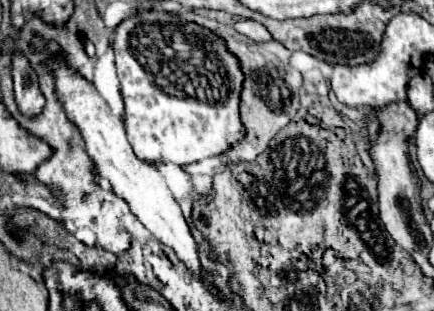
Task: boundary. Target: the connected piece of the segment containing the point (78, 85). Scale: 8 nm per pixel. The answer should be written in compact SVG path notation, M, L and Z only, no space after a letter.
M33 35L33 39L29 41L29 47L33 53L41 53L45 51L49 57L45 61L47 65L47 71L53 75L55 79L55 95L57 99L61 101L65 113L67 113L67 119L79 129L83 141L85 141L85 151L89 155L89 159L95 163L95 169L97 169L97 175L101 179L107 179L113 193L117 193L117 197L121 197L127 205L129 205L129 211L167 247L171 247L177 255L177 259L181 263L185 263L185 267L193 273L195 279L199 279L203 285L209 287L209 291L213 295L223 295L221 293L221 287L217 287L211 279L211 271L205 271L201 267L201 261L199 261L199 245L191 233L191 227L189 223L185 221L183 217L183 211L179 207L179 203L173 199L163 175L139 161L127 141L127 135L125 135L125 129L123 129L123 123L117 115L111 113L107 101L99 95L99 91L95 89L95 85L91 81L87 81L85 77L81 77L81 73L77 73L75 69L67 67L65 63L65 53L61 49L61 45L57 41L45 41L41 35Z

